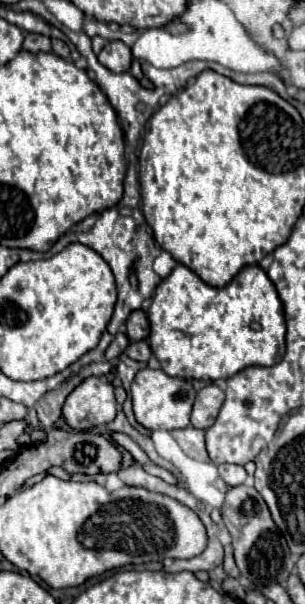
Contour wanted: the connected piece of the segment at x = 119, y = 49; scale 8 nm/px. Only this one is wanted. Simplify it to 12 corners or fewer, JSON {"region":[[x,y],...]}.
{"region":[[109,41],[99,63],[115,73],[129,71],[131,49]]}

